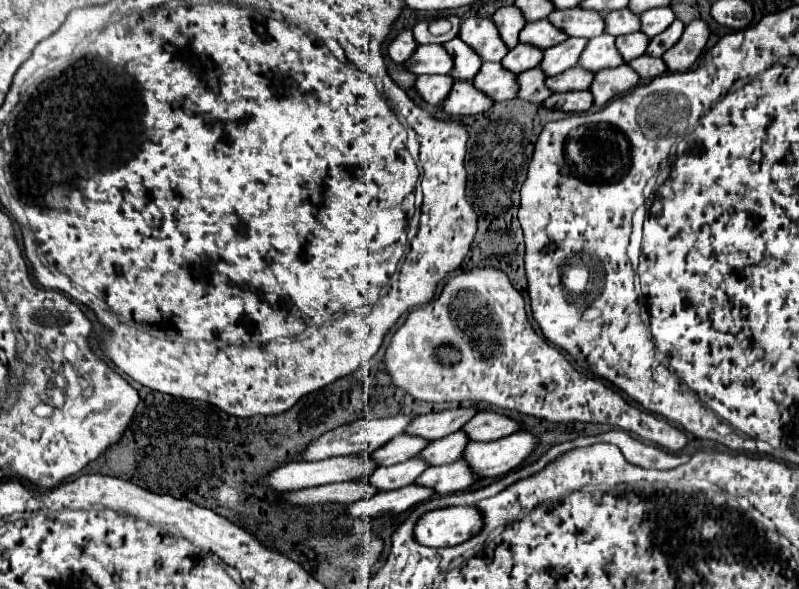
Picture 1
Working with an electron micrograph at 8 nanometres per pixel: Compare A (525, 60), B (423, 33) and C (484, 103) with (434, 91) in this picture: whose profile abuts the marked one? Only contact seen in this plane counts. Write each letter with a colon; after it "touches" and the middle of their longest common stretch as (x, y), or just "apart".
A: apart
B: apart
C: touches (447, 94)

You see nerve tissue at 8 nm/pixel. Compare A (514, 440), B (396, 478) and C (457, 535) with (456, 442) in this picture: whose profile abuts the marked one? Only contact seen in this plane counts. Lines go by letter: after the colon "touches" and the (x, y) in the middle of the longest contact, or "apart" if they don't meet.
A: touches (463, 450)
B: touches (422, 460)
C: apart

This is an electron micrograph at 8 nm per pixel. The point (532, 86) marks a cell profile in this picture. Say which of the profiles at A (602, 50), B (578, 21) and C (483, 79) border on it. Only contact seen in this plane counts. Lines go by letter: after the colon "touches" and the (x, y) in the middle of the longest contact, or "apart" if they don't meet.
A: apart
B: apart
C: touches (517, 86)

